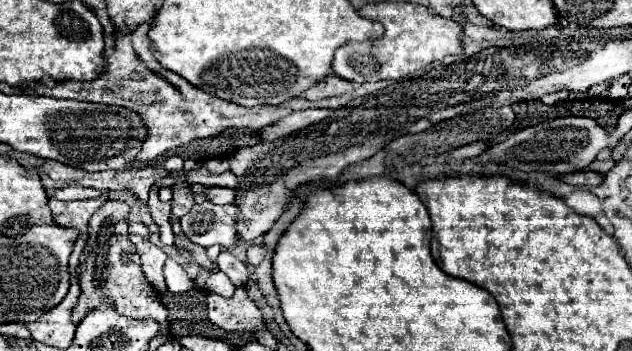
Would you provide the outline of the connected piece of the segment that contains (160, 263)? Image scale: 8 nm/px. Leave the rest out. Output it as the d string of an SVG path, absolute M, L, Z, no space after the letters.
M130 234L130 242L138 248L138 254L140 254L140 260L142 260L144 278L148 278L148 282L150 282L160 294L164 294L164 292L168 290L168 288L166 288L166 282L164 282L164 276L162 276L162 268L164 268L164 262L166 262L164 250L154 248L152 242L148 242L148 240L142 238L142 236L134 236L134 234Z

